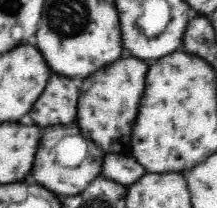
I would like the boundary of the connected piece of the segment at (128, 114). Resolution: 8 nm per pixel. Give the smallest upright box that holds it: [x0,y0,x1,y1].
[78,57,150,153]

